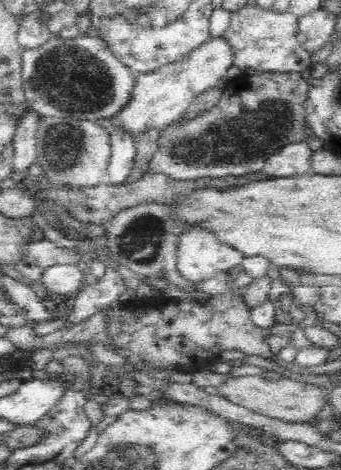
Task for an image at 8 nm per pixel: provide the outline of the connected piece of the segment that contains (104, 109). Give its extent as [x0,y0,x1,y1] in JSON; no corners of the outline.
[22,34,136,122]

